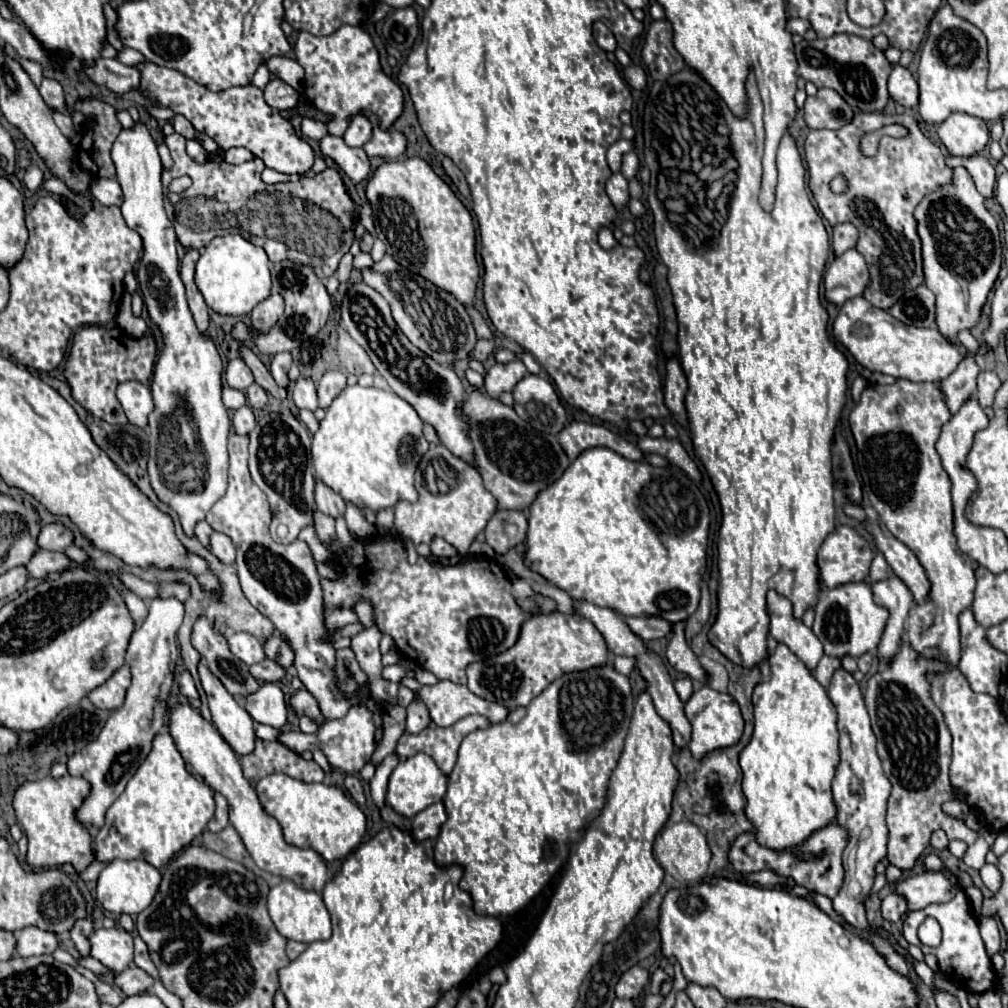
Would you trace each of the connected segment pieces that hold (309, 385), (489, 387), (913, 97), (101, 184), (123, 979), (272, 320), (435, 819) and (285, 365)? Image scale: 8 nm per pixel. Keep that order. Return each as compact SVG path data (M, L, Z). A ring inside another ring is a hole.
M298 378L292 384L292 400L298 408L306 410L316 410L318 408L318 398L316 398L316 386L310 378Z
M496 362L486 374L486 394L490 398L498 398L504 392L512 392L514 386L528 374L522 362Z
M894 66L890 78L888 78L888 94L894 102L902 104L904 108L916 108L918 106L918 82L910 74L908 68Z
M96 178L92 182L94 198L104 206L120 206L122 204L122 188L116 178Z
M128 966L124 972L116 974L114 978L116 986L122 990L124 996L136 996L136 994L142 994L146 990L152 988L152 978L144 972L144 970L138 970L138 966Z
M270 294L264 302L260 302L252 314L250 314L250 324L258 334L266 334L282 316L284 312L284 300L280 294Z
M432 804L426 810L418 812L412 818L412 838L414 842L424 842L424 840L436 840L438 830L446 822L446 810L444 804Z
M288 352L276 354L274 360L272 360L270 372L272 372L272 376L274 376L274 380L276 380L276 384L280 388L288 388L288 384L290 384L290 380L288 380L288 368L290 368L290 364L292 364L292 356Z

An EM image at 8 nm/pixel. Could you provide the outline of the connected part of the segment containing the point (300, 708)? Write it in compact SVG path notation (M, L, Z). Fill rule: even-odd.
M298 690L298 692L292 696L290 704L292 704L292 708L296 710L298 716L306 714L306 716L310 716L316 724L324 724L324 722L322 722L322 714L318 714L318 704L314 702L314 698L310 698L310 692L308 692L308 690Z

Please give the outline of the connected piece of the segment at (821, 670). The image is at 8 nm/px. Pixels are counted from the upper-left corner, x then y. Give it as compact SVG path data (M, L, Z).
M822 658L818 668L816 668L816 678L818 682L822 682L824 688L828 688L832 674L840 668L840 660L838 658Z

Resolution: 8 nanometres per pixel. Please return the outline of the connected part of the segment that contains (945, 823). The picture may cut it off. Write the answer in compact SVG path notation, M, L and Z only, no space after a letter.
M902 644L902 650L890 660L884 672L876 672L866 686L864 700L872 720L872 730L878 738L878 756L884 766L884 774L892 784L888 798L886 824L890 832L888 860L896 868L914 868L918 858L926 852L934 830L946 830L948 838L974 844L978 832L964 832L964 822L946 816L940 804L954 798L950 790L948 766L950 766L950 732L946 730L942 712L930 698L928 672L946 670L944 662L920 660L918 654Z

